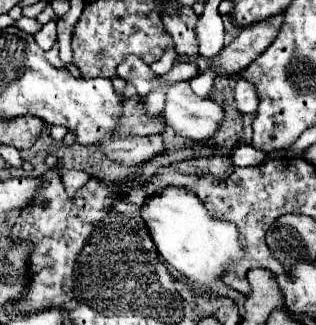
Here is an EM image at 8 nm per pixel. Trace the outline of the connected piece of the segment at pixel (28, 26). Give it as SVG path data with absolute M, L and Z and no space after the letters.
M24 16L16 21L16 26L18 29L28 34L35 34L42 28L42 25L36 20L36 18L28 18Z

